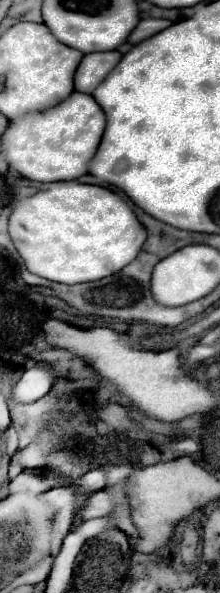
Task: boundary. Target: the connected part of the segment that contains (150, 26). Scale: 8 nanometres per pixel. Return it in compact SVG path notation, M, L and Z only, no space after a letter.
M145 18L145 20L141 20L141 22L137 24L137 28L131 32L131 36L129 36L127 42L131 42L131 44L139 44L139 42L143 42L147 36L153 36L153 34L161 32L161 30L165 30L165 28L171 26L171 24L173 24L171 20Z

